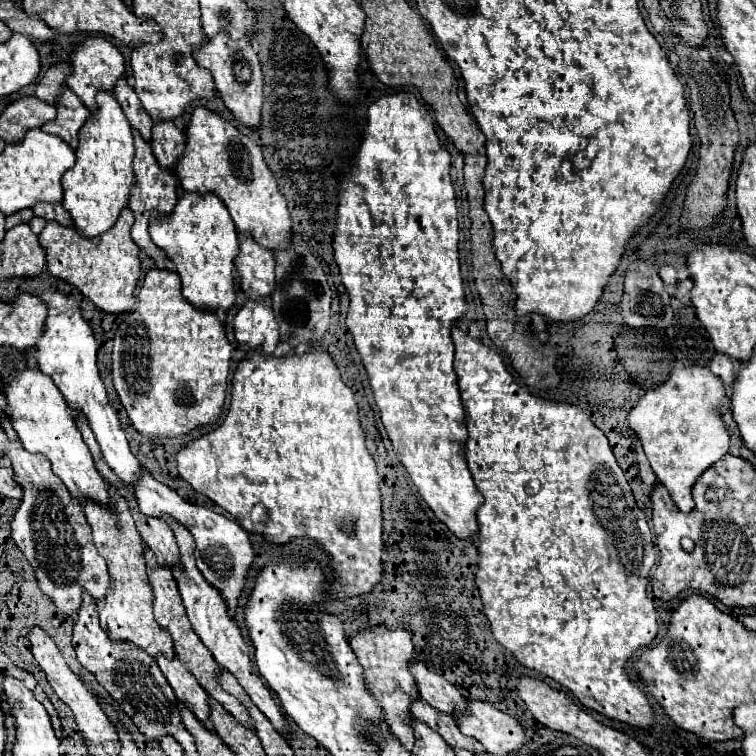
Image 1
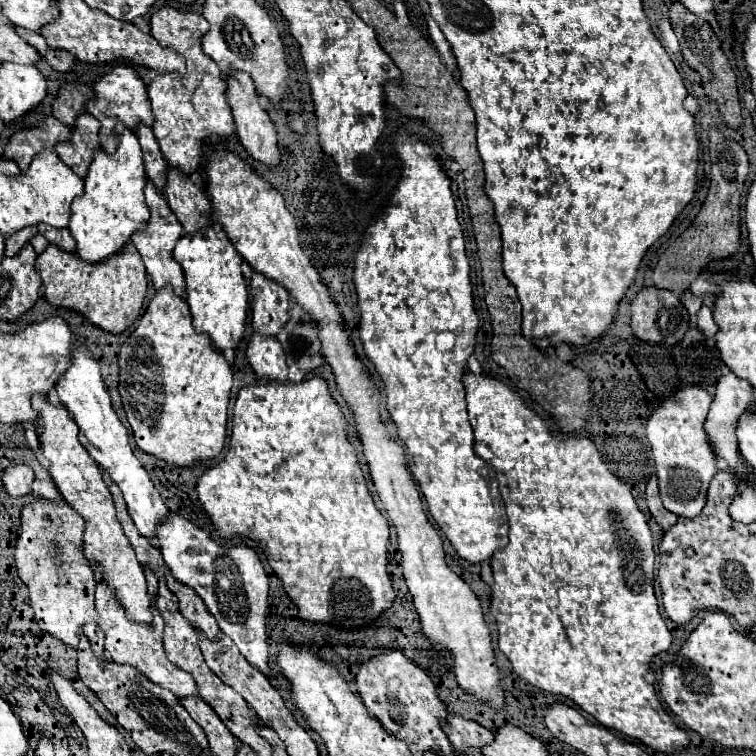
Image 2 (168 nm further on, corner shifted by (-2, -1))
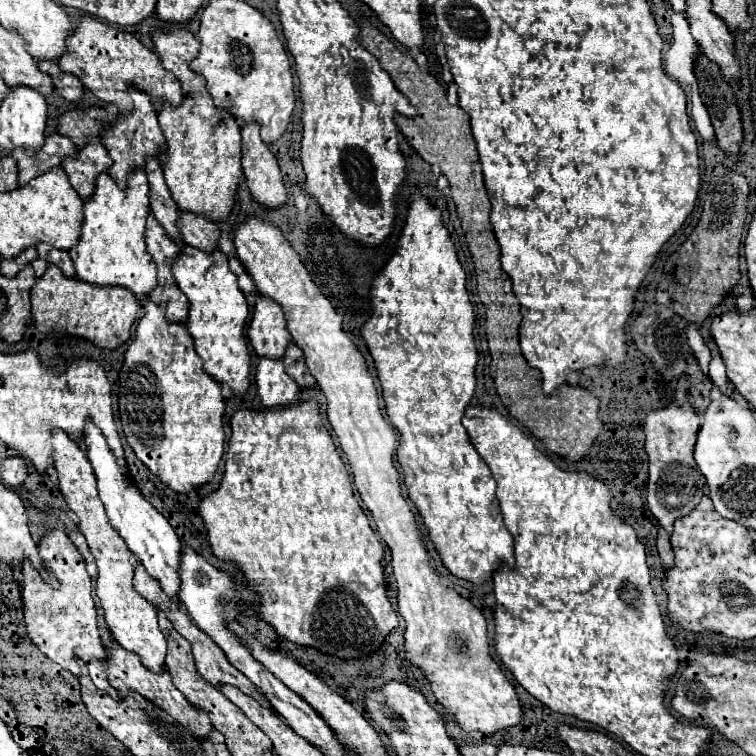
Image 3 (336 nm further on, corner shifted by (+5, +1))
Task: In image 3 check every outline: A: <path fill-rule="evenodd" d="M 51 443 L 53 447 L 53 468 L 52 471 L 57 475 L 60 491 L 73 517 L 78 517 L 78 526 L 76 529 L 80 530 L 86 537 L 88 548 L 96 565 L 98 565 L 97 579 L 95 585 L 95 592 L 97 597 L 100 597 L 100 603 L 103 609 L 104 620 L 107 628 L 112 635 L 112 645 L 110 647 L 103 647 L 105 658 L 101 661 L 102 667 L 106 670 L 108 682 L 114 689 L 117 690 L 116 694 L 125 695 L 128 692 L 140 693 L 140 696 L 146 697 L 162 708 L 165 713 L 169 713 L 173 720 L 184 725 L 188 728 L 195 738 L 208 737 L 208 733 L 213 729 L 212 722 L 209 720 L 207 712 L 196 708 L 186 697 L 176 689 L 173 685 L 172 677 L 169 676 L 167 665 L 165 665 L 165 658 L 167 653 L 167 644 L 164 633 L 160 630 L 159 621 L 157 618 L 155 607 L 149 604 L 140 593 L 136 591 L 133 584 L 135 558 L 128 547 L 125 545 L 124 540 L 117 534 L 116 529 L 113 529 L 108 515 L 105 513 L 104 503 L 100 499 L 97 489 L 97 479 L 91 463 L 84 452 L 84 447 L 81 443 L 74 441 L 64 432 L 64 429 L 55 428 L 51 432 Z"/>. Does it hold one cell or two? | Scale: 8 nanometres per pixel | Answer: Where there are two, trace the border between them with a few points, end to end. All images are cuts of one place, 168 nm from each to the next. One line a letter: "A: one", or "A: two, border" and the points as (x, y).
A: two, border (112, 638), (129, 651), (134, 652), (141, 662), (153, 671), (157, 671), (164, 664)

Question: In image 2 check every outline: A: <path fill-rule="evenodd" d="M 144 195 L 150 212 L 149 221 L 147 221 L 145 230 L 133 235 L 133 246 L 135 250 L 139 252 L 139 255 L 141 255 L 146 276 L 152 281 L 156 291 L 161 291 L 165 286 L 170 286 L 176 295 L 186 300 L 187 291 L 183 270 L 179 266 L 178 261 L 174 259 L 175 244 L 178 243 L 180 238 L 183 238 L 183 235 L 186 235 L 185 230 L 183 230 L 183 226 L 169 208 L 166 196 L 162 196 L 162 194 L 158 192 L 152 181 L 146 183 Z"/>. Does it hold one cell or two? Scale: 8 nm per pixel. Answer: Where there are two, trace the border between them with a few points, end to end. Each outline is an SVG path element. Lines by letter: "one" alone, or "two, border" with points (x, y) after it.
A: one

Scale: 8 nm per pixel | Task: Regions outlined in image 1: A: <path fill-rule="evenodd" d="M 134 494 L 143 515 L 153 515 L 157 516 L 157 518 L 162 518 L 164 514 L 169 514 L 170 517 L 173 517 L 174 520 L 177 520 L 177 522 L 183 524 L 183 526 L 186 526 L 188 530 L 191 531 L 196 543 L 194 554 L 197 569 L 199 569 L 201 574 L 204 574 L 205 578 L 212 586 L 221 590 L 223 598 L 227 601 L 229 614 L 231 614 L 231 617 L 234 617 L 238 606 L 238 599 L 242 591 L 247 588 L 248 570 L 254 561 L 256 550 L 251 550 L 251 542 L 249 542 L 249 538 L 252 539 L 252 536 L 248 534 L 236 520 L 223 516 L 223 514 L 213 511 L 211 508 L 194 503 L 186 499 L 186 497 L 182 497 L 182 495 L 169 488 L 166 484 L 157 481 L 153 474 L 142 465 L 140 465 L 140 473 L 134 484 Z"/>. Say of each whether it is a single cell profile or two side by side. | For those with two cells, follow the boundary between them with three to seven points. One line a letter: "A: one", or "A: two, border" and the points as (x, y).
A: one

